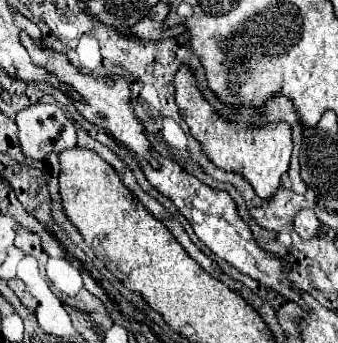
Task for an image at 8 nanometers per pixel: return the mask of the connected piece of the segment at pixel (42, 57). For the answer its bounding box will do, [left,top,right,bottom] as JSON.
[20,32,156,166]

